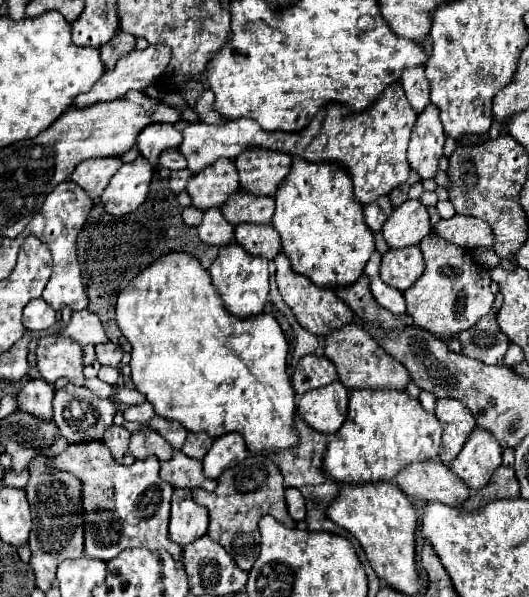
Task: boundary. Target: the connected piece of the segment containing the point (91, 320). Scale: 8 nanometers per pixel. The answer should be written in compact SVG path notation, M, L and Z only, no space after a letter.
M77 311L71 317L71 323L61 331L61 335L75 339L79 345L97 345L97 343L107 343L105 329L101 325L101 319L93 311Z

